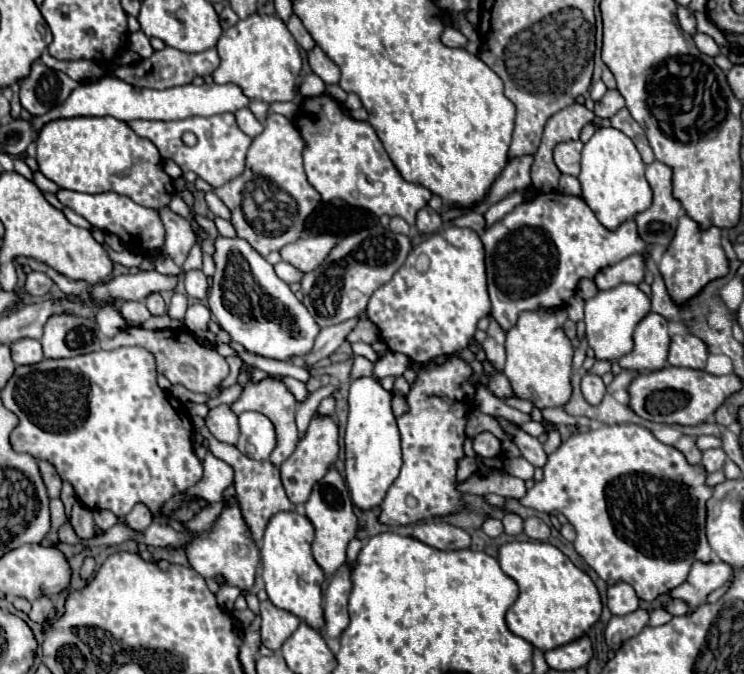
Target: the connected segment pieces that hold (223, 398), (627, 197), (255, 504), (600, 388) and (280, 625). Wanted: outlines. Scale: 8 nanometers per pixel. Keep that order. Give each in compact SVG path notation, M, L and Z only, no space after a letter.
M236 383L223 390L218 396L218 399L208 399L208 401L206 401L206 405L208 405L208 407L216 407L223 403L230 405L240 397L242 390L243 387Z
M598 127L590 141L584 143L582 169L578 175L582 199L606 229L616 229L622 221L632 219L636 213L650 207L652 189L644 177L644 169L646 165L632 139L614 127Z
M210 439L208 449L218 459L226 461L234 469L234 487L236 487L236 495L240 499L242 515L252 529L254 541L260 543L262 535L264 535L264 527L268 525L270 517L280 513L280 511L292 511L294 509L294 503L290 503L290 499L284 493L284 487L282 487L282 481L280 481L280 471L270 461L254 461L254 459L242 455L234 445L226 445L226 443L220 443L216 439Z
M584 375L582 377L582 395L590 405L598 405L602 401L602 397L606 395L606 385L602 383L602 379L598 375Z
M260 601L260 637L262 643L272 649L272 651L280 651L282 643L298 629L300 619L284 609L278 609L272 605L272 601Z

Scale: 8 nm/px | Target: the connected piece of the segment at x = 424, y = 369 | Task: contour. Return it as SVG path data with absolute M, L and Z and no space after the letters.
M450 357L442 365L414 363L412 369L418 373L418 379L406 397L410 409L398 417L404 465L382 501L380 515L380 521L392 527L462 509L460 493L456 491L456 461L464 455L462 443L466 439L466 411L474 405L472 401L476 395L476 389L470 383L472 369L458 357Z

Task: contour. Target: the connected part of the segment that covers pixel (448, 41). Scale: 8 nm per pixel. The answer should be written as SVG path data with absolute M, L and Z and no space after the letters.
M446 27L446 31L442 33L442 41L448 47L466 47L466 43L468 43L468 39L454 27Z

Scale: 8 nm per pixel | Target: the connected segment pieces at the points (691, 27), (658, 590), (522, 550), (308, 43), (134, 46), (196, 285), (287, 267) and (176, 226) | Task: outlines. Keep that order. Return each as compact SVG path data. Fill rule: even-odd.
M678 5L678 21L680 21L680 27L682 27L688 35L694 35L694 33L696 33L696 17L694 17L694 13L692 13L688 7Z
M604 425L594 431L576 433L564 441L558 451L548 455L544 479L526 491L520 505L536 511L560 511L576 529L576 553L608 583L624 581L634 587L644 601L654 601L672 587L686 581L696 559L712 559L706 541L706 499L712 489L704 485L704 469L690 465L686 457L660 443L648 429L640 425Z
M510 541L510 543L504 543L498 549L498 563L500 563L502 571L518 583L518 589L520 589L516 603L506 613L506 625L514 635L526 639L536 649L550 651L554 647L566 645L566 643L582 637L598 621L600 611L602 611L602 601L600 601L600 595L596 591L596 585L592 583L592 579L584 571L580 571L552 543L542 543L542 541Z
M296 15L290 17L290 21L286 23L286 27L288 27L288 31L294 35L294 39L298 41L298 45L300 45L304 51L310 51L310 49L316 45L314 39L310 37L310 33L306 31L306 27L302 25L302 21L300 21Z
M142 31L130 35L130 49L132 49L134 53L138 53L142 59L148 59L148 57L154 53L148 37L146 37Z
M188 271L184 273L184 283L186 283L186 293L194 299L206 299L208 295L208 283L206 275L202 271Z
M280 261L280 263L276 263L274 265L274 271L276 271L276 275L282 279L282 281L286 281L286 283L298 283L302 277L304 277L304 273L300 273L296 267L292 267L290 263L286 263L286 261Z
M168 207L160 209L160 219L166 229L166 241L164 241L164 253L178 265L186 261L190 249L196 243L196 233L192 231L192 225L188 219L176 215Z

